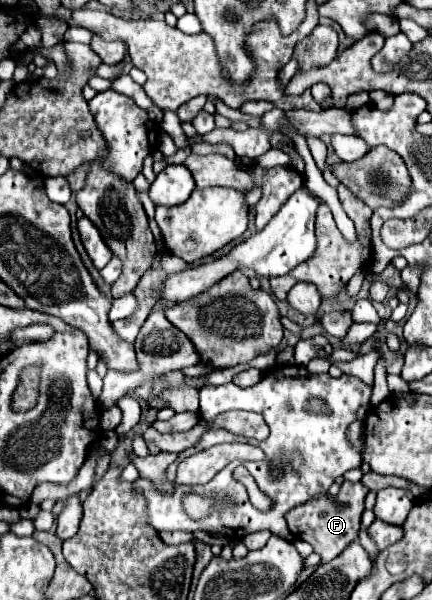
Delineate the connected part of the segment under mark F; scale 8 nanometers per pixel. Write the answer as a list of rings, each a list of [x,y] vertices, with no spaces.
[[[344,481],[340,487],[340,493],[336,497],[322,493],[318,497],[312,497],[310,501],[298,505],[296,509],[292,509],[286,517],[288,527],[290,527],[292,535],[300,537],[302,541],[306,541],[314,547],[314,553],[318,553],[322,557],[322,563],[328,563],[328,561],[336,559],[348,545],[358,541],[366,493],[368,493],[368,489],[362,483]]]

